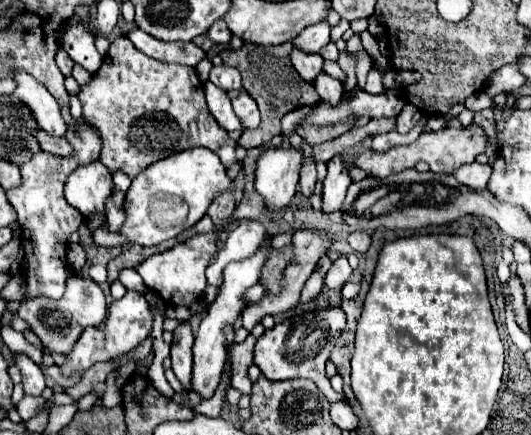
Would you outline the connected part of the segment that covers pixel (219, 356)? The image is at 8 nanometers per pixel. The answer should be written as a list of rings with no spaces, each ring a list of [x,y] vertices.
[[[260,250],[256,256],[240,260],[240,262],[232,262],[226,266],[224,270],[224,282],[220,286],[220,292],[216,296],[216,300],[210,304],[204,320],[200,322],[198,328],[198,336],[194,340],[194,370],[192,370],[192,390],[208,400],[214,396],[214,390],[220,384],[220,376],[222,376],[222,366],[226,360],[226,344],[224,344],[224,326],[226,324],[234,324],[234,320],[238,318],[238,314],[246,308],[246,302],[242,300],[242,294],[254,286],[260,278],[260,270],[266,262],[266,252]]]

